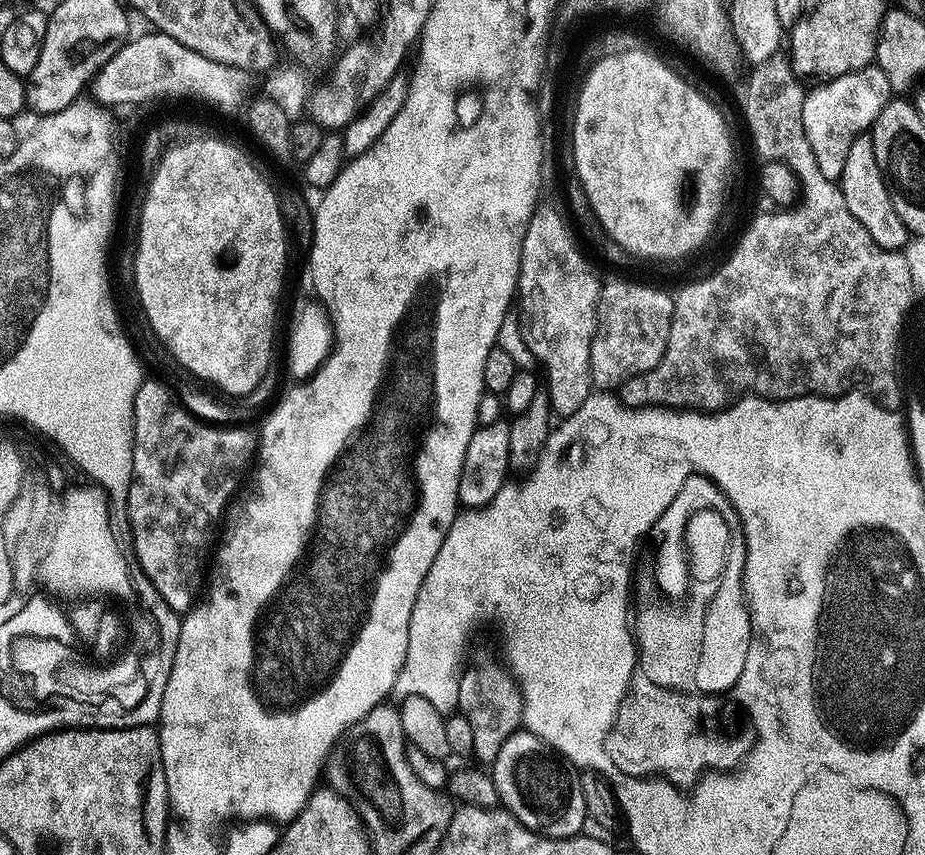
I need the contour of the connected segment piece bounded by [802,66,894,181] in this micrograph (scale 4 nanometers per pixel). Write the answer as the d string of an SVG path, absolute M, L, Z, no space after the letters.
M875 66L858 68L807 89L802 102L802 126L806 130L806 142L810 142L810 150L814 150L814 159L824 177L839 181L842 166L846 166L850 142L871 129L872 123L893 96L886 74Z

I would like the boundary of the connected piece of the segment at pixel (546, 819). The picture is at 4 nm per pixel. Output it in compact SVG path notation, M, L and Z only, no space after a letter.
M517 730L513 736L508 736L506 742L502 742L502 750L498 750L498 754L490 761L490 775L496 787L499 803L531 832L557 838L581 835L582 822L589 815L586 802L582 798L580 772L571 762L561 759L550 745L542 742L542 738L527 730Z

